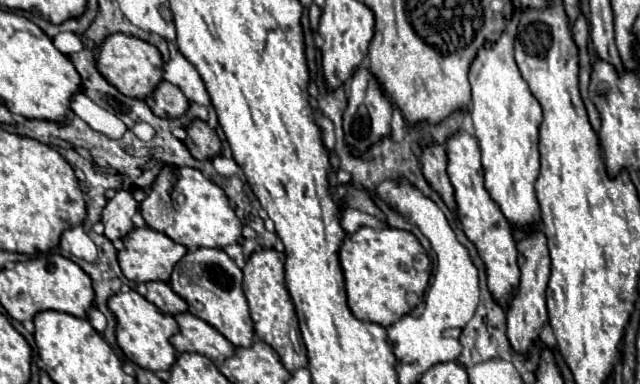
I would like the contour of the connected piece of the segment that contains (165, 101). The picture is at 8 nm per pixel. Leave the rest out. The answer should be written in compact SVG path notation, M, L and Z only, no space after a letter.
M162 81L150 99L150 109L158 117L170 117L170 119L182 117L188 111L188 107L190 101L182 93L182 89L168 81Z

